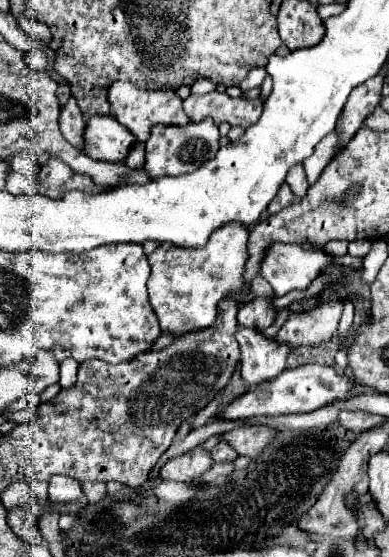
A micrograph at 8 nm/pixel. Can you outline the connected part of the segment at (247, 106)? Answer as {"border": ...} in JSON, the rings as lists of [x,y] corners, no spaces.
{"border":[[[211,92],[211,94],[191,94],[183,100],[183,110],[191,118],[191,122],[201,122],[203,118],[213,118],[215,124],[227,122],[231,126],[249,128],[255,124],[263,112],[263,100],[255,98],[231,98],[225,92]]]}

